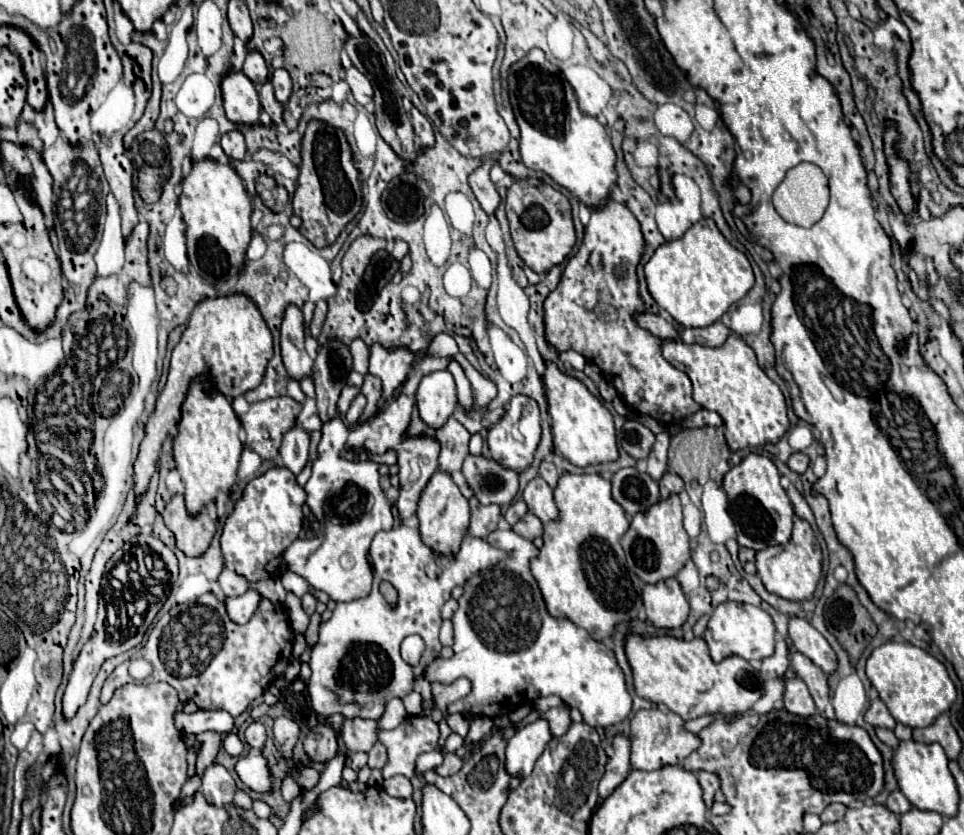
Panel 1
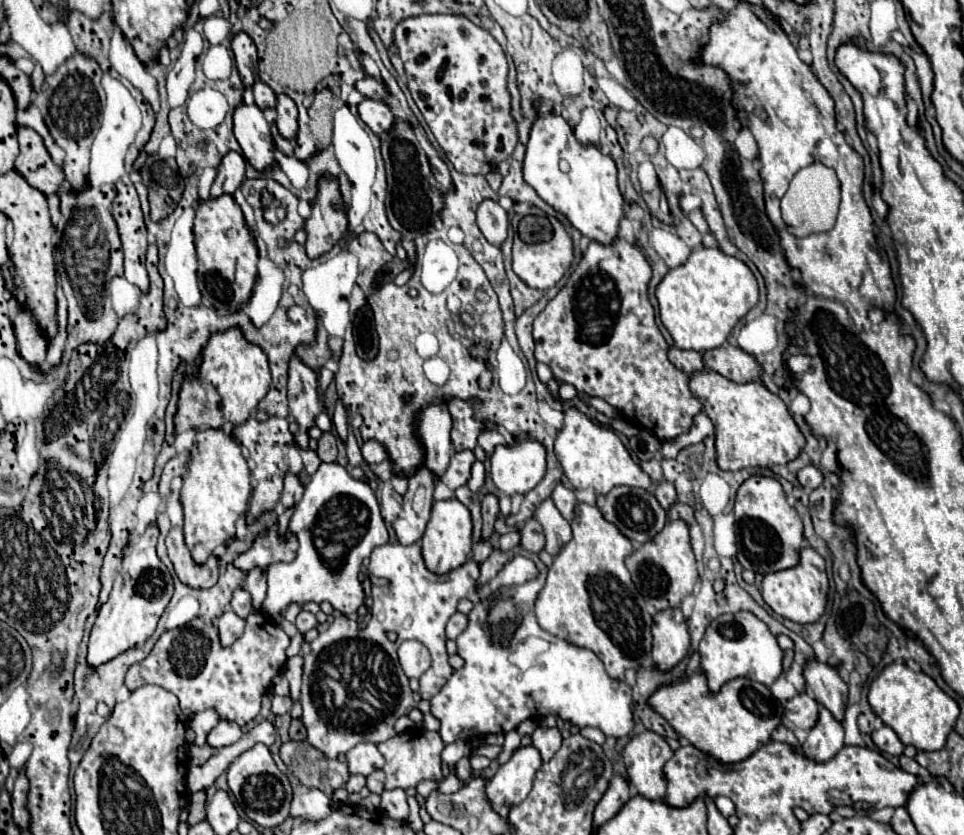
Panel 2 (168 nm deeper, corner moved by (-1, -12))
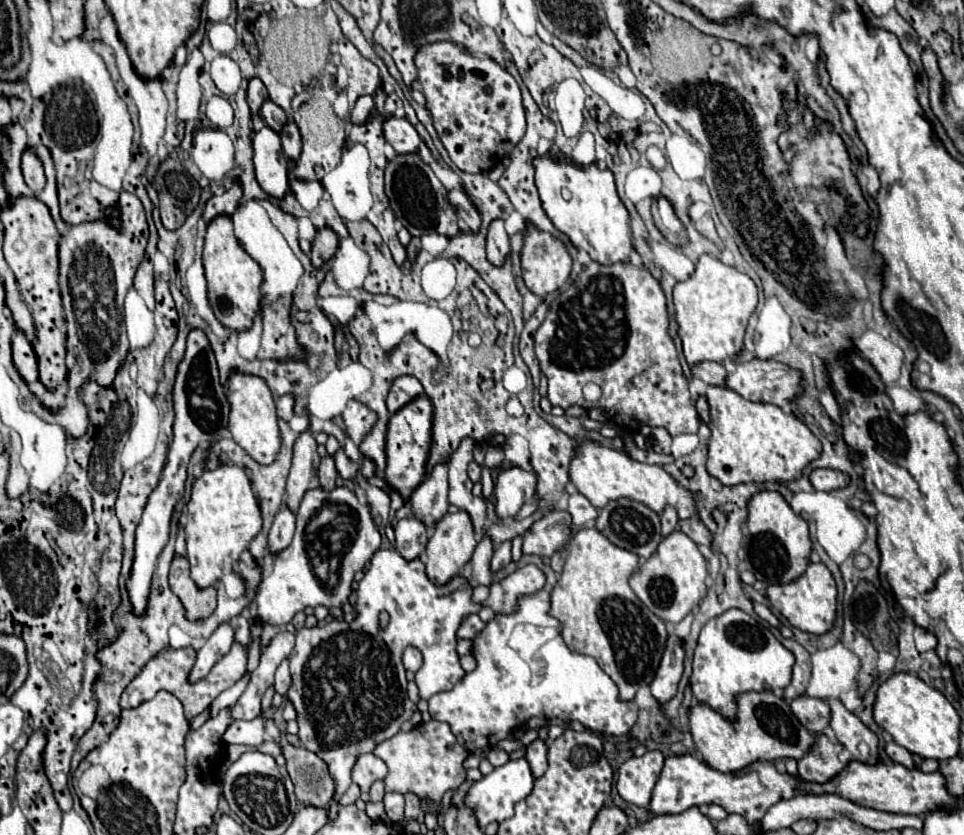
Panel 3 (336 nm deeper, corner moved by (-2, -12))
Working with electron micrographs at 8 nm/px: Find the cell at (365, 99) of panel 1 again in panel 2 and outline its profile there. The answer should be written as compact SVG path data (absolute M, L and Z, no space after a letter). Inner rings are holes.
M367 98L367 100L363 100L363 102L359 104L357 110L359 110L361 120L363 120L375 134L389 132L389 128L393 128L395 116L393 116L393 112L391 112L385 104Z

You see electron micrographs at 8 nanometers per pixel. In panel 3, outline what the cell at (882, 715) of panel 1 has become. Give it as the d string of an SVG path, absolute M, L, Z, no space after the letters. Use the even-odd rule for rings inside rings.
M886 742L884 750L886 750L886 754L888 754L894 762L898 762L898 764L902 764L902 766L906 766L906 768L914 768L912 754L910 754L906 748L898 746L896 742Z

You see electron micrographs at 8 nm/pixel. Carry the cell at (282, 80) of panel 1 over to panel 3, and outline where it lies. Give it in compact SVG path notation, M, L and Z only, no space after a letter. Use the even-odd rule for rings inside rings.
M288 120L284 124L280 138L282 138L282 148L284 148L286 156L292 160L298 160L300 150L302 150L302 142L300 142L300 130L292 120Z

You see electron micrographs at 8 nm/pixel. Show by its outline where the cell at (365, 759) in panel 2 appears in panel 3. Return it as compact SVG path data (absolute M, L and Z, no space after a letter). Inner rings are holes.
M360 754L354 768L352 768L352 780L360 786L362 792L366 792L374 780L380 780L386 776L386 764L374 756L374 754Z

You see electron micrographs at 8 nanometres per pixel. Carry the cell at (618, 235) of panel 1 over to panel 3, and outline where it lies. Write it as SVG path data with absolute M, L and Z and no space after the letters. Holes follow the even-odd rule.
M590 262L574 282L574 290L560 296L556 304L548 310L544 322L534 334L534 352L540 362L542 372L548 378L548 398L552 406L588 406L602 408L610 414L612 422L624 432L632 434L638 426L660 426L666 428L670 436L684 432L698 432L700 416L696 412L696 398L688 390L688 378L676 360L676 348L668 336L666 318L666 298L658 280L648 268L636 268L630 262L600 264ZM594 382L602 388L602 398L598 402L586 402L582 396L582 386Z

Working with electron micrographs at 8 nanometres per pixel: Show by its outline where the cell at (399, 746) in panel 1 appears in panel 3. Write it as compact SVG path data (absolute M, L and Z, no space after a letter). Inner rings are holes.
M430 720L414 726L410 732L398 732L390 740L384 740L376 746L374 754L382 758L388 766L384 778L386 790L390 792L414 792L420 798L426 798L434 804L440 804L442 796L450 788L458 788L466 780L466 770L462 766L468 752L458 744L456 736L450 732L448 724Z

